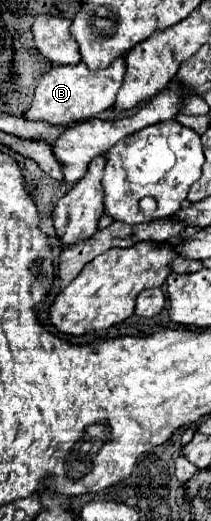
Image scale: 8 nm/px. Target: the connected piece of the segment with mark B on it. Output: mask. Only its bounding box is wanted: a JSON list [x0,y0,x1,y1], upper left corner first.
[24,56,126,124]

